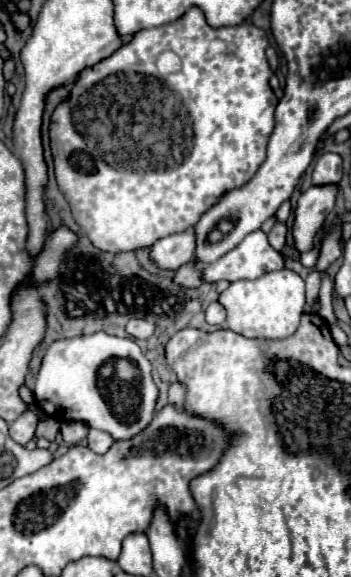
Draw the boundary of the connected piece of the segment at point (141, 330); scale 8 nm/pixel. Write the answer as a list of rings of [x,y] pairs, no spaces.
[[[130,320],[128,326],[126,326],[126,332],[132,336],[132,338],[138,338],[138,340],[146,340],[154,334],[154,324],[148,322],[148,320]]]

